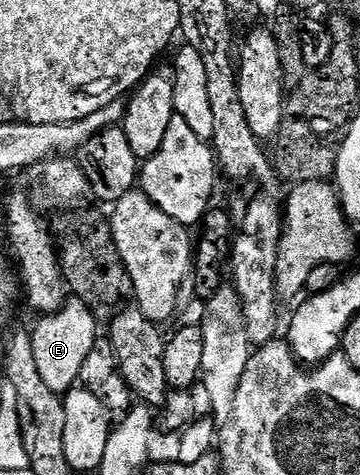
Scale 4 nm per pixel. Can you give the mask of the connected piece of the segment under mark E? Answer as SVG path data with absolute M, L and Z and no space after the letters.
M65 301L64 307L39 319L40 323L30 330L34 348L34 364L38 364L38 376L46 380L46 388L58 395L65 395L79 383L82 363L94 348L98 337L98 323L85 302Z

